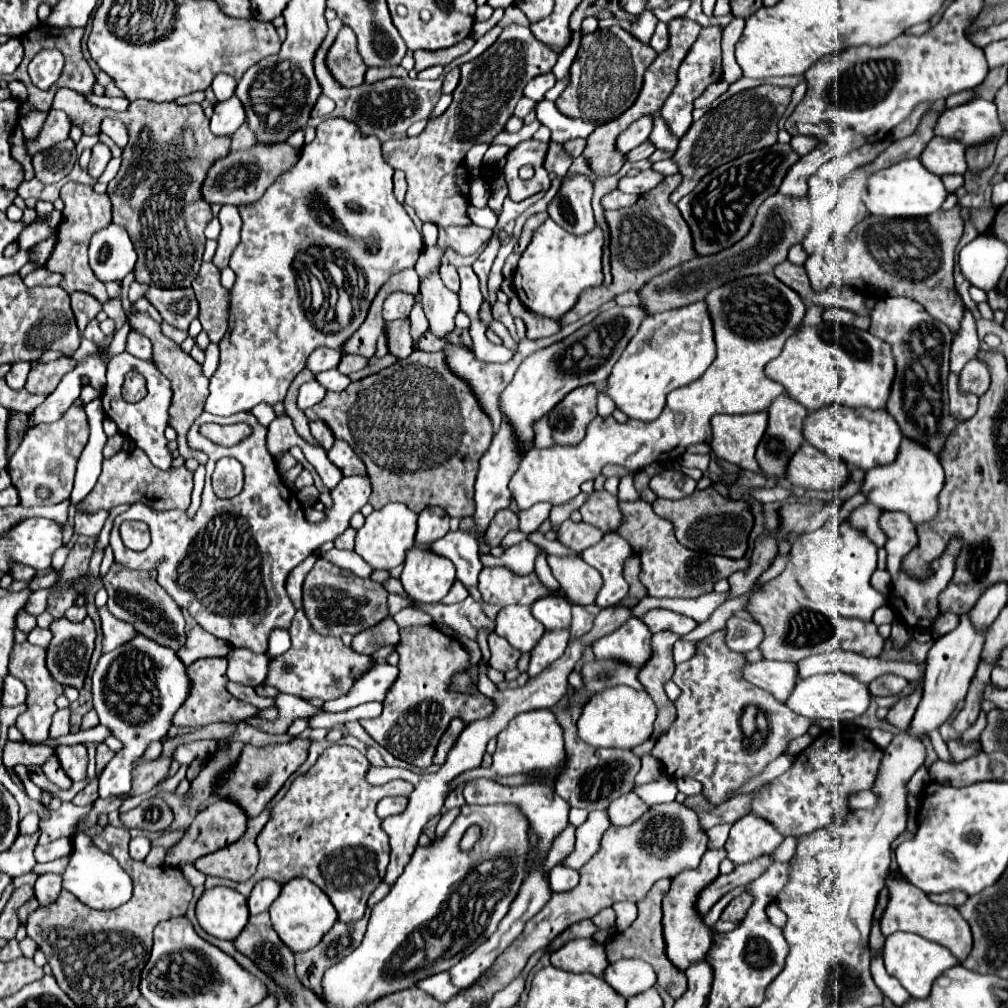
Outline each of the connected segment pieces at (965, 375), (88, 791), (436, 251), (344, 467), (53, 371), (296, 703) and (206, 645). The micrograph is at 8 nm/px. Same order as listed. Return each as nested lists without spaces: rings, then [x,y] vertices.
[[[972,359],[972,363],[968,363],[962,369],[960,377],[962,377],[960,387],[964,387],[964,391],[974,391],[980,397],[988,389],[988,383],[990,383],[988,363],[982,363],[980,359]]]
[[[92,779],[92,781],[72,799],[72,803],[74,803],[74,805],[92,805],[96,799],[98,799],[98,781]]]
[[[426,247],[426,249],[422,251],[418,263],[416,263],[418,275],[424,277],[426,271],[430,271],[430,269],[434,269],[434,267],[440,267],[440,257],[442,257],[442,253],[444,253],[444,249],[440,249],[440,247]]]
[[[342,439],[334,441],[334,447],[328,451],[328,459],[336,467],[340,467],[340,471],[344,475],[364,475],[366,473],[364,463],[358,459],[358,455],[352,451],[352,447]]]
[[[60,357],[50,363],[34,363],[32,371],[28,373],[26,389],[30,393],[50,395],[58,387],[60,379],[74,367],[76,367],[76,361],[72,357]]]
[[[280,693],[278,695],[278,719],[276,721],[262,721],[262,719],[248,719],[248,723],[264,729],[264,731],[272,731],[272,733],[284,733],[290,723],[298,717],[314,717],[318,715],[320,709],[308,705],[304,699],[294,697],[294,695],[286,695]]]
[[[196,625],[188,633],[188,641],[178,653],[180,653],[180,659],[184,659],[184,663],[190,665],[196,659],[204,659],[204,657],[226,657],[230,649],[231,646],[227,642],[204,631],[200,625]]]

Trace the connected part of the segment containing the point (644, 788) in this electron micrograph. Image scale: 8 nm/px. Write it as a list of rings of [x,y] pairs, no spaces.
[[[660,777],[658,781],[636,787],[636,795],[640,795],[640,799],[644,799],[644,803],[648,805],[656,805],[656,803],[674,801],[678,795],[678,789],[672,777]]]

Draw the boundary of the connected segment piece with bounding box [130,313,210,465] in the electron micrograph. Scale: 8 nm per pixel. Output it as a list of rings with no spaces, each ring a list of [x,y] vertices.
[[[132,313],[132,315],[130,315],[130,325],[132,325],[132,329],[142,331],[142,333],[152,341],[152,345],[154,345],[154,365],[156,365],[156,367],[170,379],[170,383],[172,383],[174,397],[172,397],[172,405],[170,405],[170,421],[168,421],[168,425],[174,427],[176,433],[178,433],[178,451],[180,451],[180,455],[182,455],[184,459],[194,457],[194,459],[198,459],[198,461],[204,465],[204,463],[208,461],[208,457],[206,457],[204,453],[200,453],[200,451],[192,451],[192,449],[186,445],[186,431],[188,431],[188,427],[194,423],[194,419],[196,419],[198,415],[202,415],[204,403],[206,403],[206,399],[208,399],[208,395],[210,395],[210,391],[208,391],[208,383],[210,383],[210,381],[208,381],[208,377],[204,375],[202,365],[200,365],[198,361],[194,361],[192,355],[184,353],[178,343],[174,343],[172,339],[168,339],[166,335],[162,335],[160,325],[158,325],[154,319],[150,319],[148,313]]]

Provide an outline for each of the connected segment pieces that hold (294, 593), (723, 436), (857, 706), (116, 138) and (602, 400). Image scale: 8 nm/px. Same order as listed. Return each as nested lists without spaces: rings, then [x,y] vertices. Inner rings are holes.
[[[310,555],[308,559],[304,559],[304,563],[300,563],[300,567],[296,567],[296,569],[292,571],[292,575],[288,575],[286,591],[288,591],[290,599],[294,601],[294,605],[296,605],[298,609],[302,609],[302,607],[304,607],[304,605],[302,605],[302,585],[304,585],[306,575],[308,575],[308,573],[310,573],[310,569],[314,567],[314,561],[316,561],[316,557],[314,557],[314,555]]]
[[[766,413],[714,415],[710,447],[716,457],[758,473],[760,469],[754,461],[754,451],[766,431],[766,425]]]
[[[822,673],[812,675],[808,679],[800,679],[796,689],[786,701],[792,711],[808,717],[808,719],[832,719],[832,721],[850,721],[866,713],[870,705],[870,691],[868,685],[860,683],[858,679],[844,675],[844,673]]]
[[[104,119],[102,121],[102,133],[106,133],[120,149],[124,149],[128,145],[128,131],[126,131],[124,123],[120,123],[116,119]]]
[[[600,391],[600,393],[598,393],[598,415],[602,415],[602,417],[612,415],[614,407],[616,407],[614,401],[612,401],[604,391]]]

